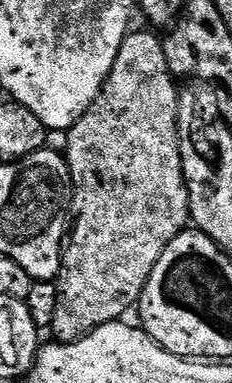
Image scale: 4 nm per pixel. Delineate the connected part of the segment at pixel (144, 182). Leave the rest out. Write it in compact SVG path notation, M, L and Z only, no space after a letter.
M128 32L127 38L121 43L121 51L117 51L117 59L113 63L113 71L105 79L103 89L97 95L97 99L81 115L79 122L73 126L66 134L67 149L65 156L67 166L71 172L71 187L73 190L73 224L69 229L69 236L66 238L63 247L63 258L57 278L57 311L53 314L53 323L50 332L60 341L75 341L83 337L86 333L91 333L97 327L101 327L110 321L118 321L126 318L127 312L134 310L138 306L139 299L142 297L149 275L153 275L153 267L157 267L157 259L177 239L179 233L188 228L191 212L189 211L189 191L187 190L187 180L183 174L183 160L179 150L179 124L177 115L179 114L179 95L180 90L175 89L176 78L171 76L169 63L165 59L162 40L154 32L135 33Z

